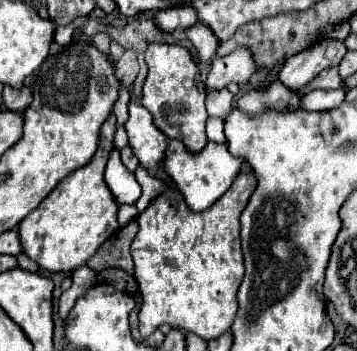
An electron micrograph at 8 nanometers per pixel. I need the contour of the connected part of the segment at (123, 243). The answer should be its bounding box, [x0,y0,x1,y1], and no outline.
[87,221,137,275]

